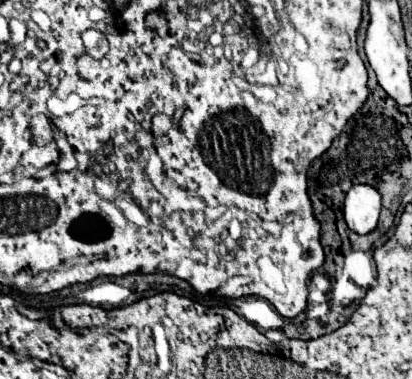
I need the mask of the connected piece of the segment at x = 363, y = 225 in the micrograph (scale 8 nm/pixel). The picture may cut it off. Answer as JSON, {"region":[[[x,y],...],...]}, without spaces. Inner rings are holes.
{"region":[[[353,185],[343,205],[347,227],[359,235],[375,231],[381,213],[381,195],[373,185]]]}

